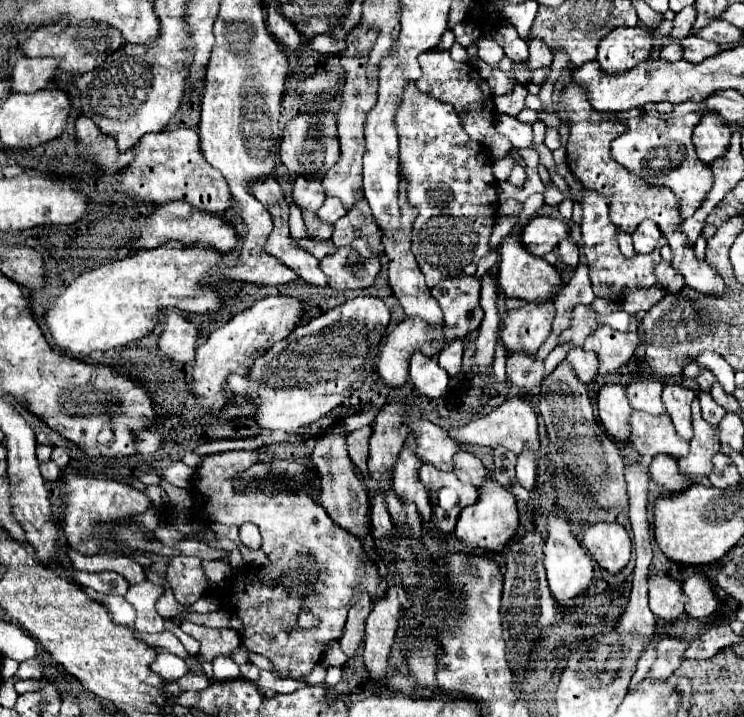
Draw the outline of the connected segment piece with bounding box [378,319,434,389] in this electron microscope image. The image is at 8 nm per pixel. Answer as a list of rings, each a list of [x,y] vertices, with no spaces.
[[[404,319],[388,333],[380,347],[378,375],[384,385],[398,389],[408,381],[410,357],[416,349],[426,357],[434,355],[434,345],[430,345],[430,337],[426,337],[426,325],[422,325],[422,321]]]

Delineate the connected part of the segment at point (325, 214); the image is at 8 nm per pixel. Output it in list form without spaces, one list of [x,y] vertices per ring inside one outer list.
[[[328,197],[324,201],[324,205],[316,211],[316,215],[318,215],[320,221],[324,221],[328,225],[334,225],[340,217],[346,215],[346,209],[342,209],[342,203],[340,201],[334,201],[334,197]]]

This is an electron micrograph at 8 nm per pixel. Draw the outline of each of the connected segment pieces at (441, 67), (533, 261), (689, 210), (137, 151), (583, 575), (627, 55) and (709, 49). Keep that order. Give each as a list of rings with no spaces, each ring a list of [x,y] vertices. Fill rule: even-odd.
[[[430,51],[422,53],[418,57],[420,67],[422,67],[422,77],[416,81],[416,89],[436,97],[442,103],[450,103],[456,109],[456,115],[464,127],[464,131],[474,139],[482,141],[488,127],[494,123],[494,101],[492,101],[492,91],[484,79],[484,91],[482,91],[482,77],[478,71],[468,65],[468,63],[458,63],[454,61],[448,51]]]
[[[508,235],[500,243],[500,271],[498,271],[500,289],[508,297],[520,297],[530,301],[546,301],[556,293],[556,285],[560,285],[560,273],[546,263],[542,257],[534,257],[522,243],[520,235]]]
[[[690,113],[684,117],[652,117],[638,115],[626,121],[626,131],[612,141],[612,157],[636,177],[644,179],[646,185],[668,187],[678,197],[680,217],[688,219],[694,215],[704,195],[712,187],[712,173],[708,165],[702,165],[692,145],[692,129],[700,117]]]
[[[192,129],[162,131],[142,137],[134,145],[134,161],[120,171],[116,191],[128,193],[136,201],[148,203],[182,199],[206,213],[224,211],[232,203],[226,181],[214,167],[206,165],[206,161],[198,157],[198,135]]]
[[[550,515],[550,519],[548,519],[548,539],[544,545],[544,567],[546,567],[546,575],[548,575],[550,593],[556,599],[556,603],[560,603],[560,605],[572,603],[594,581],[594,565],[592,565],[590,553],[576,541],[568,523],[554,515]]]
[[[618,27],[610,31],[598,45],[600,69],[608,75],[622,75],[652,51],[652,35],[640,27]]]
[[[696,35],[686,37],[686,41],[682,41],[680,45],[684,49],[684,57],[688,61],[694,61],[694,63],[700,63],[706,57],[712,57],[712,55],[722,51],[722,47],[716,41],[708,41],[708,39],[702,39],[702,37],[696,37]]]

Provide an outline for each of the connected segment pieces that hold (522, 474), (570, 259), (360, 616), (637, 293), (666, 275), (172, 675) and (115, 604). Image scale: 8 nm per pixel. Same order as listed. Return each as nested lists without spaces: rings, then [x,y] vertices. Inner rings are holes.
[[[530,449],[518,455],[516,477],[522,487],[526,487],[528,491],[534,489],[534,485],[536,485],[536,455]]]
[[[562,241],[562,245],[558,245],[558,253],[562,257],[562,261],[568,265],[568,267],[576,267],[578,265],[578,245],[572,243],[572,241]]]
[[[364,593],[358,599],[358,603],[354,603],[350,607],[350,613],[348,613],[348,619],[346,619],[346,627],[344,627],[344,637],[342,637],[342,641],[338,641],[340,647],[342,647],[342,651],[348,657],[354,657],[356,649],[362,643],[364,625],[366,625],[366,617],[370,615],[370,609],[372,609],[372,597],[370,597],[370,593]]]
[[[656,285],[638,287],[626,297],[626,301],[622,303],[622,309],[628,311],[630,315],[642,315],[650,311],[654,305],[658,305],[662,299],[664,299],[664,293]]]
[[[662,261],[662,263],[656,267],[654,275],[656,275],[656,283],[662,285],[662,289],[664,289],[666,295],[680,293],[682,287],[684,287],[682,275],[678,275],[678,273],[674,271],[674,267],[672,267],[668,261]]]
[[[156,647],[156,661],[150,665],[150,669],[166,681],[176,681],[188,673],[188,665],[164,647]]]
[[[103,594],[102,605],[110,609],[112,621],[114,623],[122,623],[130,629],[134,629],[134,621],[136,621],[136,609],[128,603],[123,596],[114,596]]]

